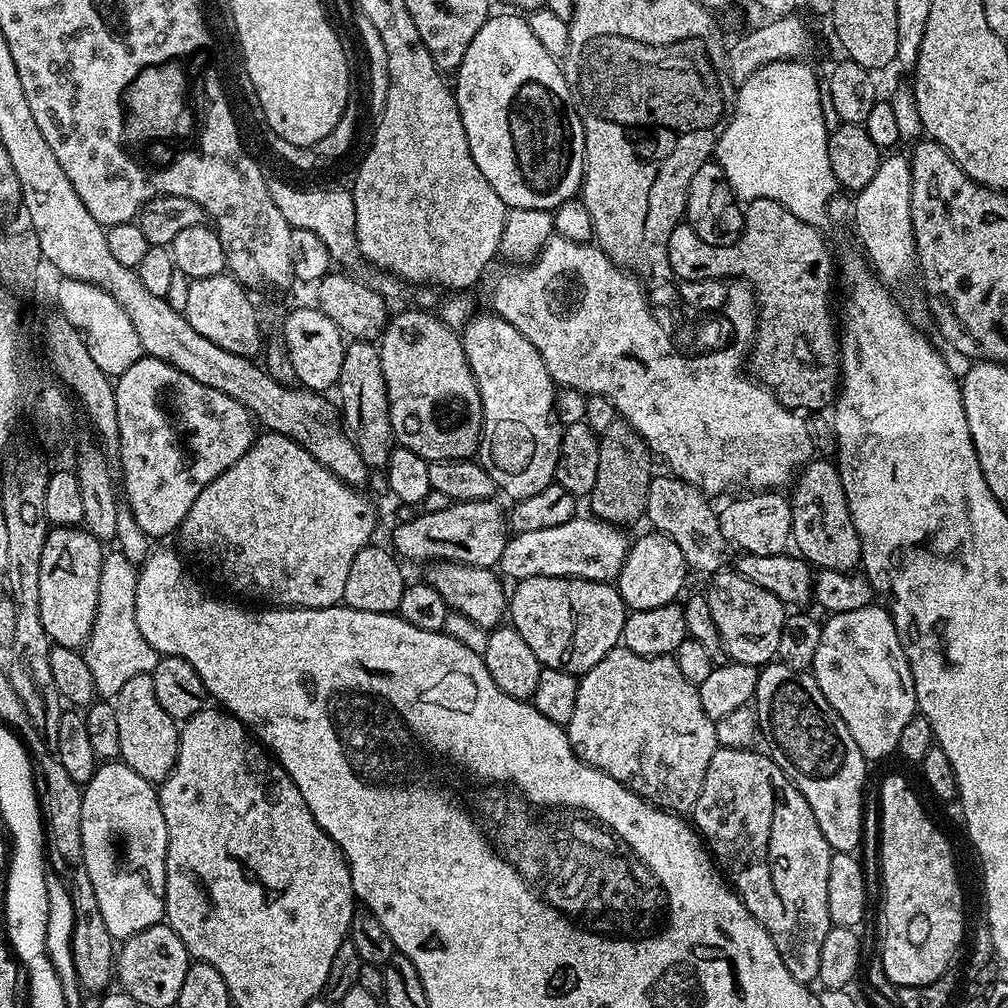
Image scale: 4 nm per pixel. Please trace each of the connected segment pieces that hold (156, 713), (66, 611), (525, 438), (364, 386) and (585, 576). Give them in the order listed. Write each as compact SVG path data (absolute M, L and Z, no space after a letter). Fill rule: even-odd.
M140 673L126 682L114 697L114 705L118 720L119 759L130 766L134 774L142 774L142 778L153 782L163 782L176 761L180 730L177 721L162 710L162 702L158 702L158 694L154 694L152 675Z
M83 527L49 531L46 546L42 546L42 566L38 573L38 610L42 614L42 626L55 647L80 650L90 640L105 553L101 541Z
M495 314L487 315L473 315L462 328L466 362L474 374L484 411L478 460L490 478L494 478L501 493L512 496L513 501L525 500L530 498L530 494L538 494L538 490L546 490L546 486L556 479L562 435L561 429L554 423L552 411L557 385L552 383L546 362L542 362L542 354L538 354L538 350L534 350L534 346L530 346L530 342L526 342L526 338L522 338L514 326L510 326L510 322Z
M352 340L345 343L339 392L338 408L342 413L342 424L356 441L356 449L358 454L362 454L362 462L366 462L369 470L387 469L388 459L394 447L394 437L390 422L388 387L382 374L382 358L379 347L373 341Z
M577 514L562 526L526 530L509 535L498 568L512 582L539 576L573 576L579 580L615 581L628 553L630 536L623 527L597 520L591 514Z

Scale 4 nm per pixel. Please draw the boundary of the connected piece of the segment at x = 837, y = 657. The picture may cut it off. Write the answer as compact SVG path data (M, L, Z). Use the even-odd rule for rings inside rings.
M870 603L862 610L834 612L827 619L820 629L818 651L814 654L810 671L818 682L818 690L826 694L826 702L830 702L842 722L846 722L846 730L850 730L850 738L858 742L858 750L862 750L865 760L875 762L897 751L902 729L918 712L914 678L910 674L908 659L902 650L891 614L887 607L879 603Z

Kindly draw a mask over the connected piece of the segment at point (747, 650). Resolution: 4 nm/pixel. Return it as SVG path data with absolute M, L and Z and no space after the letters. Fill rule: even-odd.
M721 570L711 573L709 580L712 581L709 582L708 588L706 587L706 595L710 618L714 618L714 626L718 630L720 641L729 661L757 666L775 661L777 659L778 638L782 638L782 626L786 615L785 603L772 594L770 590L764 590L755 585L754 582L740 576L735 570Z

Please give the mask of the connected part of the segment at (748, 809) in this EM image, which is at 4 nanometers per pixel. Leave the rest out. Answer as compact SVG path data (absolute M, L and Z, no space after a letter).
M717 747L714 758L710 758L710 766L706 766L706 778L702 782L702 790L698 794L698 802L690 810L690 820L694 825L695 831L700 833L700 839L704 841L707 849L712 854L712 859L722 869L723 875L730 878L734 885L734 891L740 897L740 901L754 914L754 918L760 925L768 931L782 962L786 962L786 970L800 984L809 986L815 985L819 981L818 965L822 963L822 942L826 934L832 929L830 922L830 906L826 906L826 878L830 878L830 858L832 857L832 847L826 842L822 830L818 830L818 822L806 802L802 798L800 791L790 782L790 778L774 763L771 755L763 751L752 752L751 747L744 748L724 748Z

